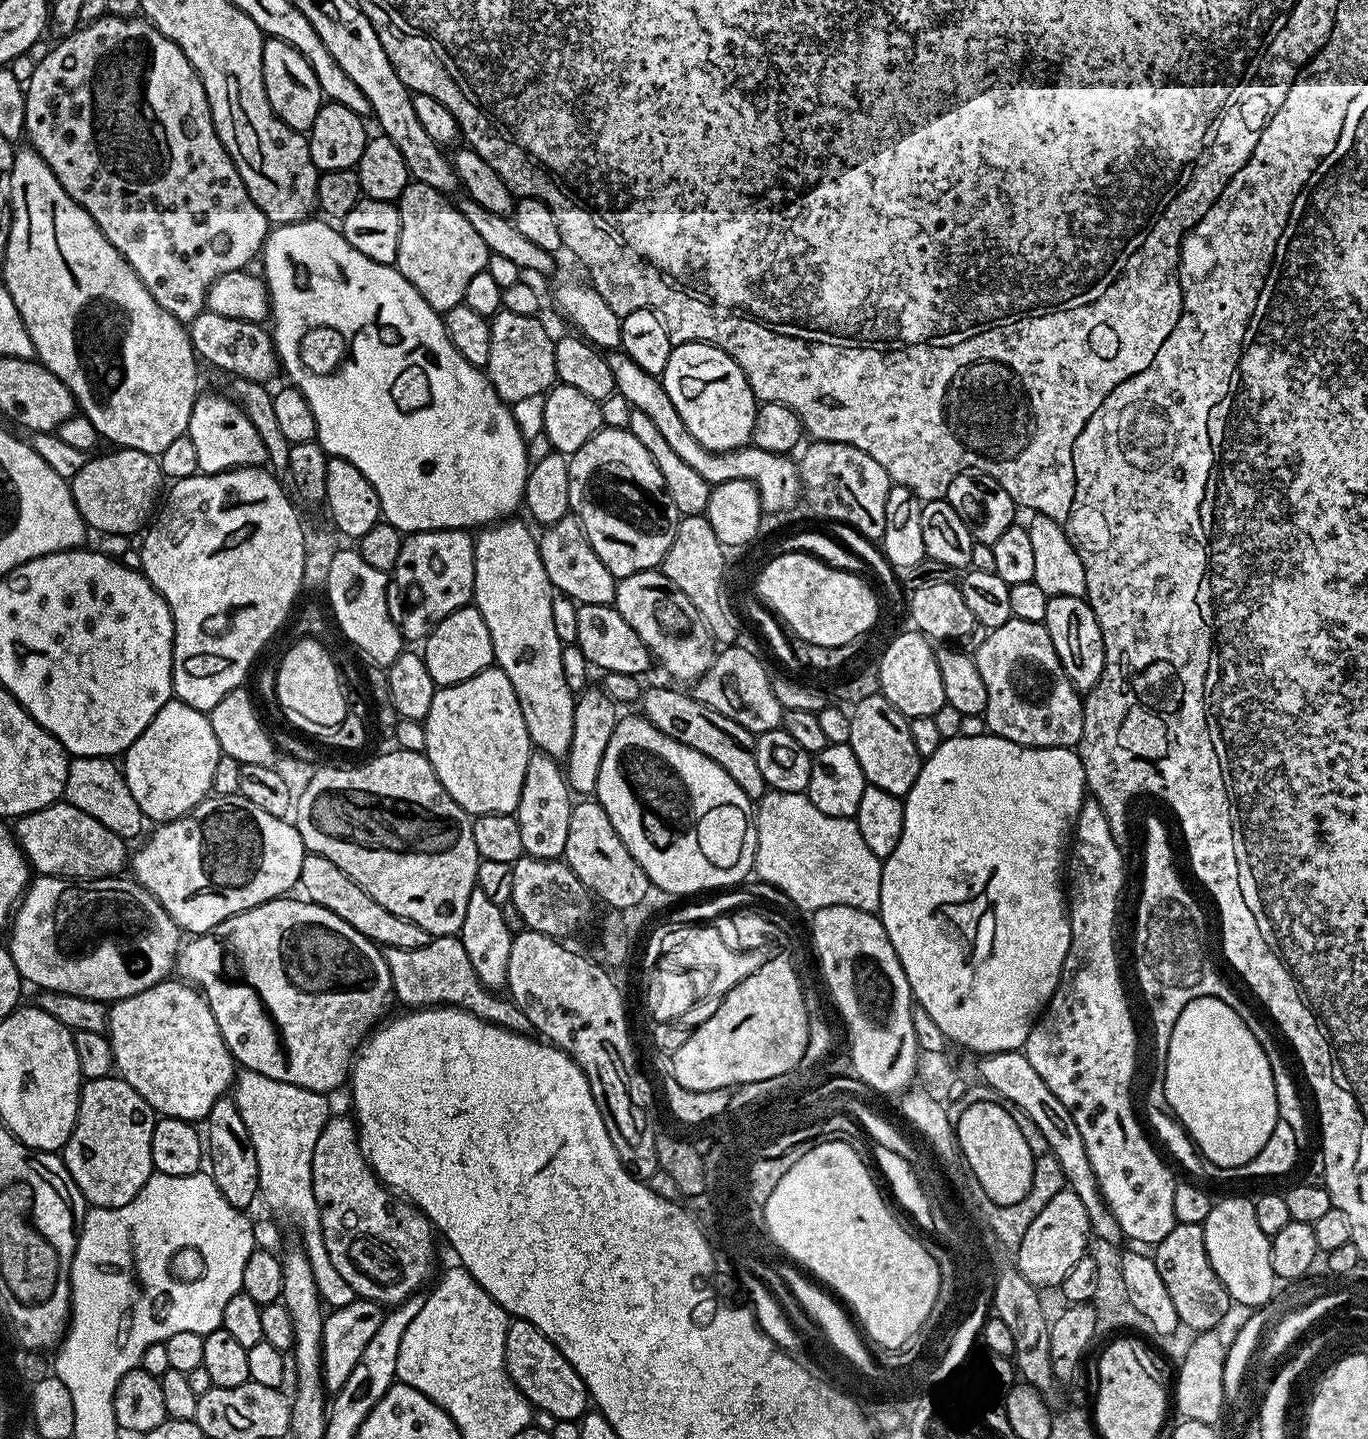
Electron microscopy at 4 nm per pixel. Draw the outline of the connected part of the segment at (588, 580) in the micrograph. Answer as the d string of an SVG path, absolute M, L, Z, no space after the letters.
M575 515L564 516L541 532L544 533L539 533L538 543L542 566L546 566L546 574L559 595L569 596L577 605L612 604L615 601L617 577L612 576L602 558L594 554L594 546L590 546L584 528Z

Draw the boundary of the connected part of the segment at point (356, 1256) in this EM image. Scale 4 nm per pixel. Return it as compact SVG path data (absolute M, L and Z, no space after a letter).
M333 1115L324 1124L322 1134L318 1134L318 1142L314 1146L314 1158L312 1159L312 1189L314 1190L314 1198L318 1202L318 1210L320 1211L320 1225L322 1226L322 1238L326 1242L326 1254L330 1254L330 1262L334 1262L334 1270L338 1270L338 1274L342 1274L342 1278L346 1278L346 1282L350 1282L350 1286L356 1292L357 1297L362 1300L374 1300L381 1306L395 1306L407 1300L409 1296L417 1293L420 1286L424 1282L424 1278L428 1274L430 1264L432 1262L432 1236L434 1237L434 1229L432 1223L424 1217L423 1212L414 1205L408 1203L407 1200L399 1195L393 1194L389 1189L381 1184L380 1179L376 1177L368 1161L360 1152L360 1141L358 1139L358 1129L355 1119L344 1116Z

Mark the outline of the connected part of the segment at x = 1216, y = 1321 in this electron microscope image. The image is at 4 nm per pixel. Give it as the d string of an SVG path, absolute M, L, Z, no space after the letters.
M1178 1224L1154 1246L1154 1259L1158 1266L1158 1275L1161 1276L1162 1282L1166 1285L1166 1290L1170 1294L1170 1299L1174 1301L1174 1310L1178 1310L1178 1318L1181 1325L1186 1329L1192 1328L1193 1333L1211 1332L1219 1329L1220 1323L1228 1316L1228 1307L1233 1307L1234 1301L1229 1296L1226 1286L1214 1274L1214 1266L1210 1266L1210 1258L1206 1254L1206 1238L1204 1237L1203 1224Z

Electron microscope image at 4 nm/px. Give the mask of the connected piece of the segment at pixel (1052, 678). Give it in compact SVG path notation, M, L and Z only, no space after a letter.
M1013 618L985 636L974 659L988 691L983 715L987 731L1027 748L1075 749L1082 738L1084 701L1070 682L1047 628Z

